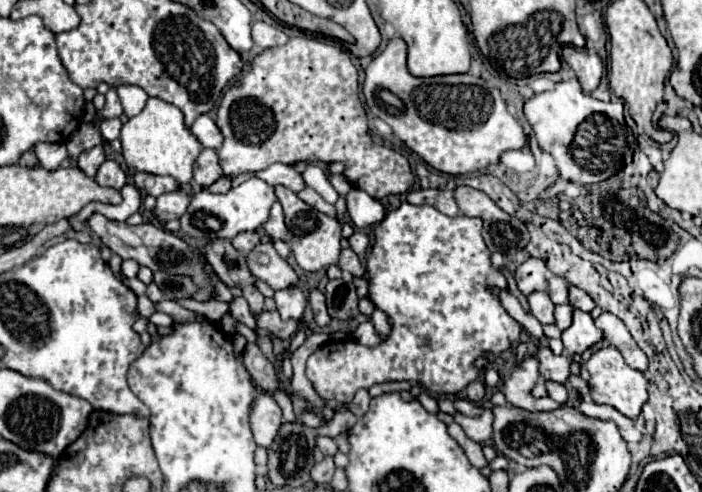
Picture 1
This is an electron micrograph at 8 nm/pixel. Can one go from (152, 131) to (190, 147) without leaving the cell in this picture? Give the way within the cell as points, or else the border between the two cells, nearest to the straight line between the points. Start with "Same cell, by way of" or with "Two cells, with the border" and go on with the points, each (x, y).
Same cell, by way of (173, 138)

